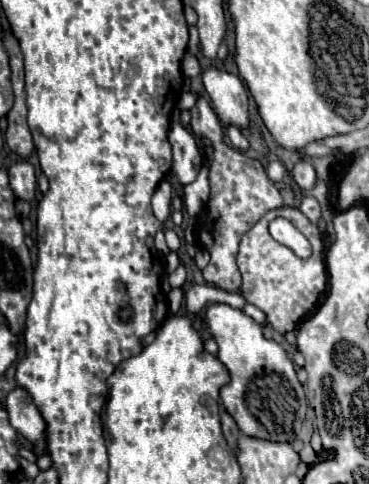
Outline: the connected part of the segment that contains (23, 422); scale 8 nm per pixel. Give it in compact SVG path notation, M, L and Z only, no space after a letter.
M15 388L9 392L5 408L9 412L9 422L11 426L33 444L33 450L37 456L45 454L47 446L47 424L33 404L29 392L25 388Z

